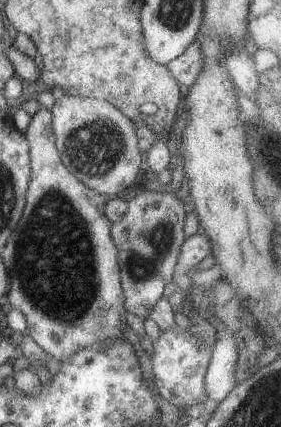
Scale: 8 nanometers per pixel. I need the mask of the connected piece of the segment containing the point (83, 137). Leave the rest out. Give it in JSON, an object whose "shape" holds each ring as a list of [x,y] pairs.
{"shape":[[[65,94],[51,109],[52,128],[63,165],[89,189],[109,199],[137,184],[145,159],[137,146],[136,123],[105,100]]]}

